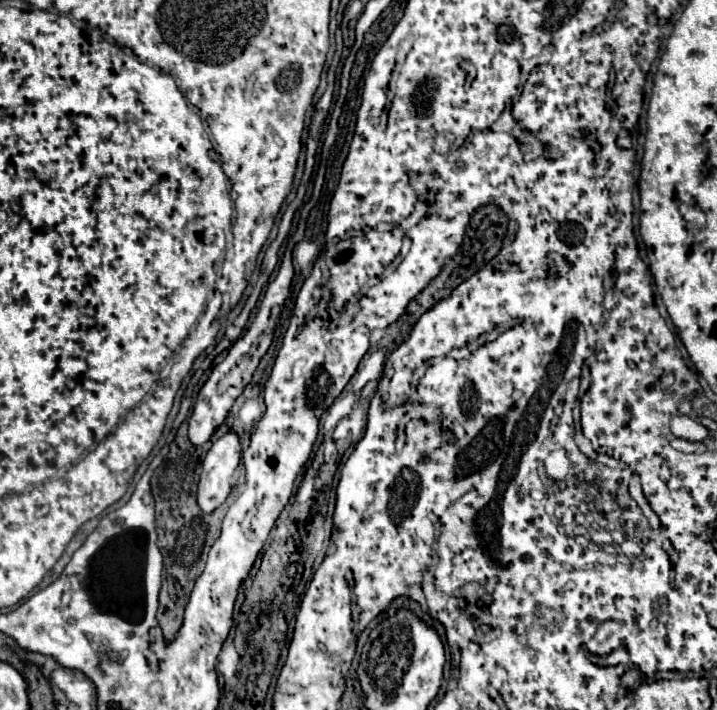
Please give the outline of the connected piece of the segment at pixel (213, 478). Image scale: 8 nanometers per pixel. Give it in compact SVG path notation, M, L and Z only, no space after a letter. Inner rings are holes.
M228 431L212 443L204 457L198 483L198 505L202 511L210 513L226 501L234 483L232 475L240 463L240 453L240 437L234 431Z

